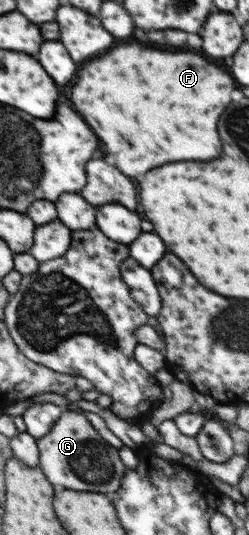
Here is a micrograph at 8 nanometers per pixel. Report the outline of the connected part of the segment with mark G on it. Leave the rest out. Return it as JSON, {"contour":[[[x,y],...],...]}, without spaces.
{"contour":[[[69,408],[62,414],[48,434],[36,440],[40,451],[39,467],[46,479],[59,489],[74,491],[96,491],[112,494],[121,489],[126,469],[118,449],[108,444],[90,424],[90,421],[75,408]]]}

